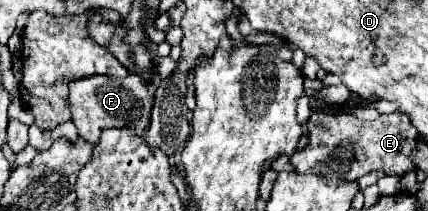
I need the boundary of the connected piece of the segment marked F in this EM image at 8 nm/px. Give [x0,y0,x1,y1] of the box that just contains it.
[68,73,152,143]

